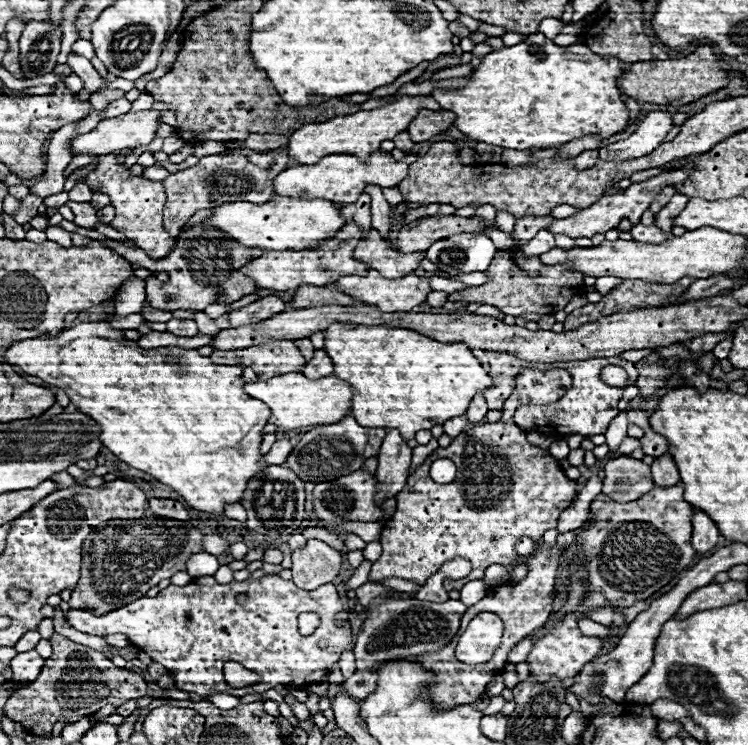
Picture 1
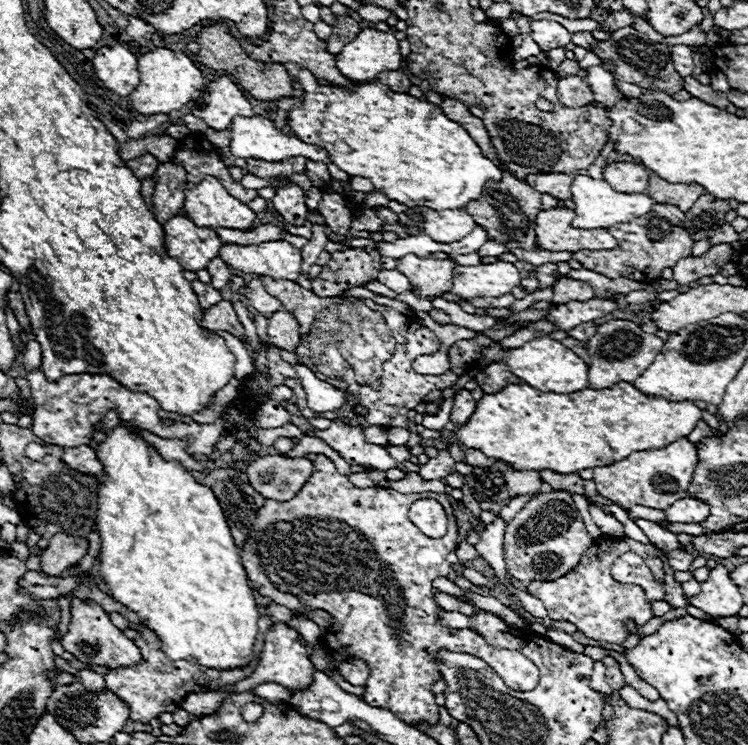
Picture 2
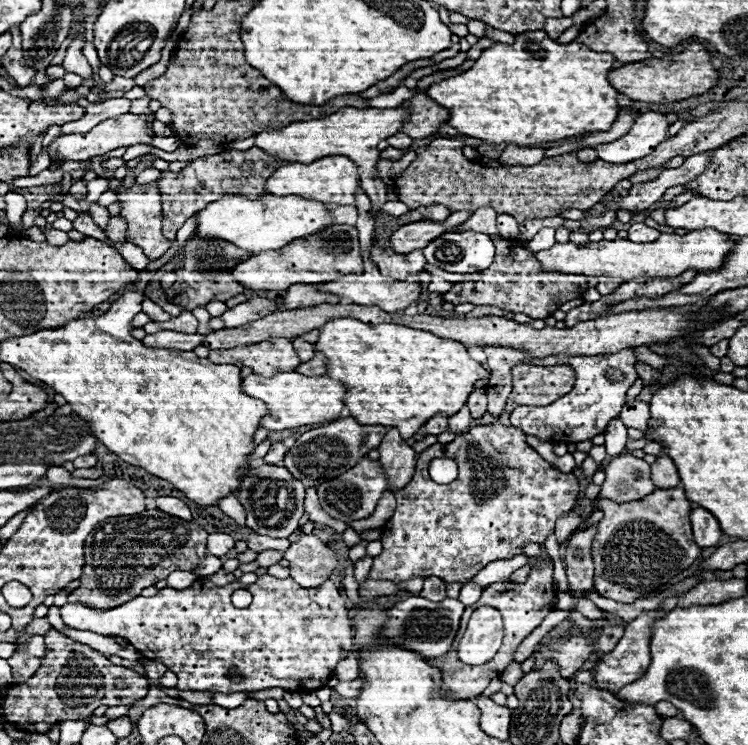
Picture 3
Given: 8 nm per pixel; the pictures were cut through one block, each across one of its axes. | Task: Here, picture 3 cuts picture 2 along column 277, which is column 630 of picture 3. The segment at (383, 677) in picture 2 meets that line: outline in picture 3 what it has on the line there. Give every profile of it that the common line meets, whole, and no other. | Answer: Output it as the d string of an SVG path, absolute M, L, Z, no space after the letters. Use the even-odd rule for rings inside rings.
M683 488L654 490L646 498L622 504L600 500L598 510L604 512L604 518L598 522L598 532L592 542L596 568L594 590L600 596L630 604L690 568L702 554L702 548L692 538L688 518L691 509Z

